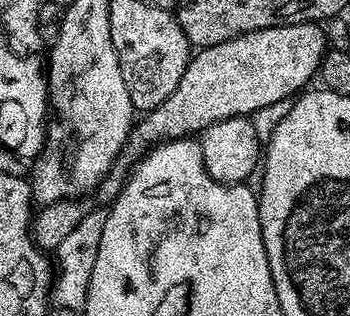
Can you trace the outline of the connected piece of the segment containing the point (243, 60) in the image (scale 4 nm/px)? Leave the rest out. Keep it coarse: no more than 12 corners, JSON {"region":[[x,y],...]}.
{"region":[[314,21],[198,50],[134,122],[126,156],[251,117],[312,84]]}

